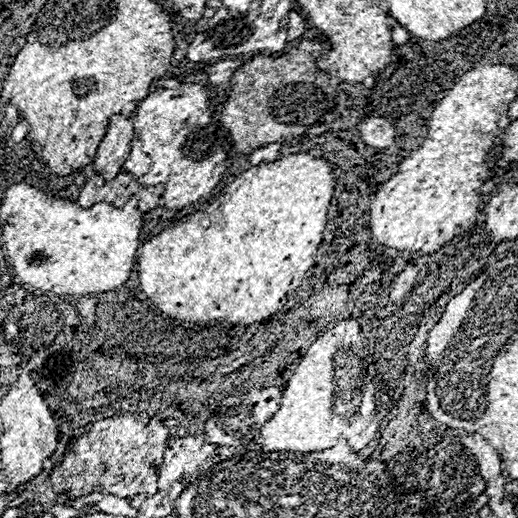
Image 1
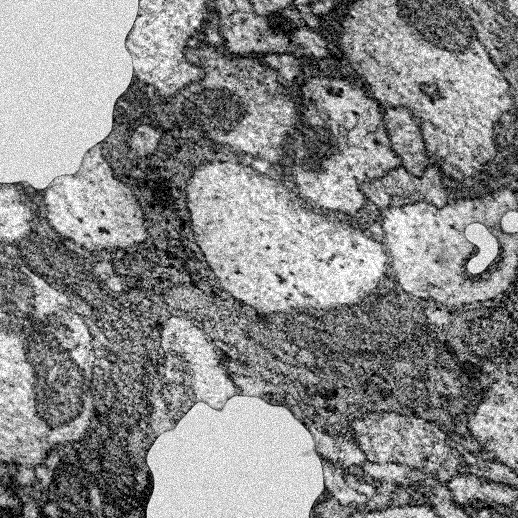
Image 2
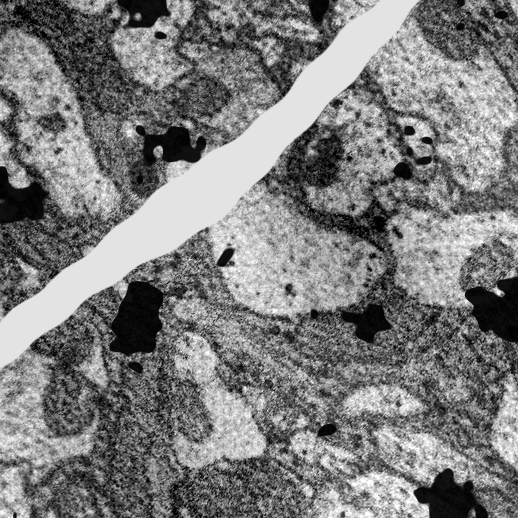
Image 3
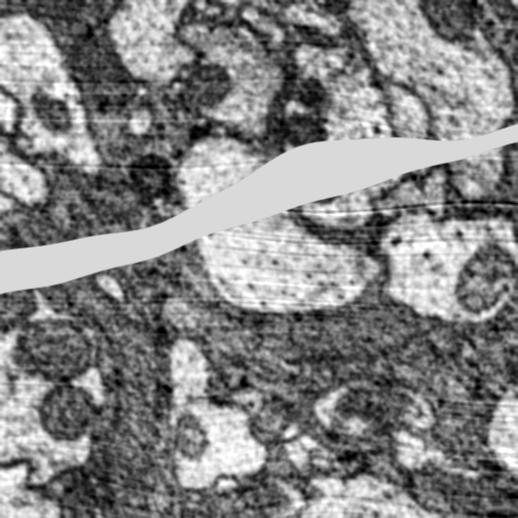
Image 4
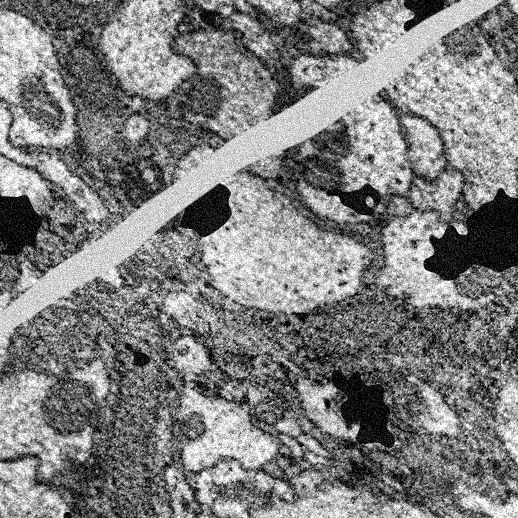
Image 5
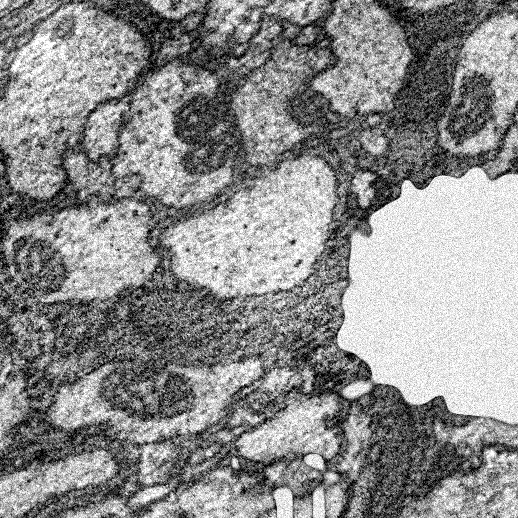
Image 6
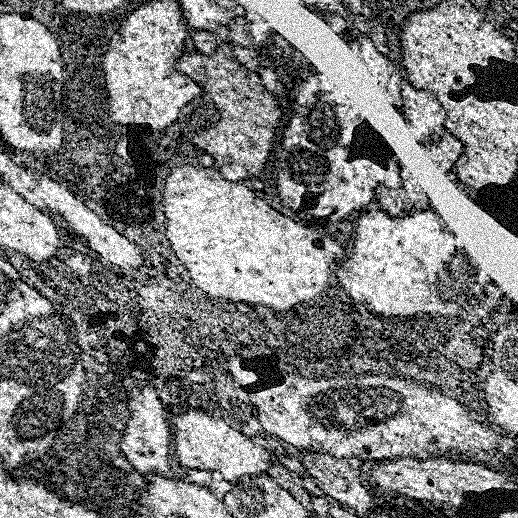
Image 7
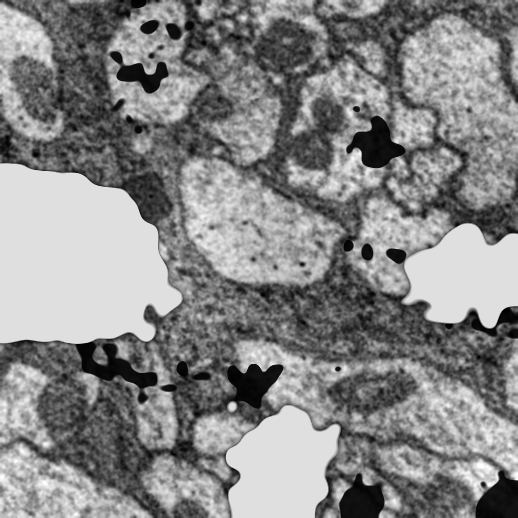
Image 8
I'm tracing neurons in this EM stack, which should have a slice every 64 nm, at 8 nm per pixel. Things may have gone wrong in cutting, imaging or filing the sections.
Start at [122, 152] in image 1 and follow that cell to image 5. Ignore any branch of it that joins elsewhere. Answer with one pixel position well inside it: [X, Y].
[426, 148]

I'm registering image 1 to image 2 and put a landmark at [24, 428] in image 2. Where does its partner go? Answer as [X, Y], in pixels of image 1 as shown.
[499, 423]

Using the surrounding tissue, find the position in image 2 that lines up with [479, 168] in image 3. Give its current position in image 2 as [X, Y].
[472, 161]

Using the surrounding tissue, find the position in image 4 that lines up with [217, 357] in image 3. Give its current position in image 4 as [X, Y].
[211, 363]

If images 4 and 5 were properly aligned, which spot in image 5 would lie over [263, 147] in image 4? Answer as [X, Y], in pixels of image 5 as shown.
[278, 186]

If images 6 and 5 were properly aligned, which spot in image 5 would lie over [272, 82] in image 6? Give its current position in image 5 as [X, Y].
[235, 68]

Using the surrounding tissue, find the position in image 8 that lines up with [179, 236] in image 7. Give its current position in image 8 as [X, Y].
[196, 228]

